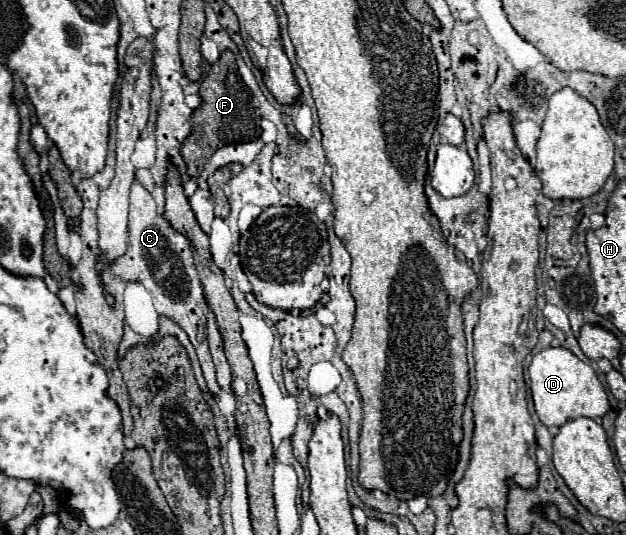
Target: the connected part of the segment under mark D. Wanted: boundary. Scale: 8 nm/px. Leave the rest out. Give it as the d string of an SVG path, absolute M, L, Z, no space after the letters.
M549 347L533 355L529 365L529 381L535 411L545 427L561 427L577 417L597 419L609 411L609 399L599 377L587 363L577 359L569 349Z

